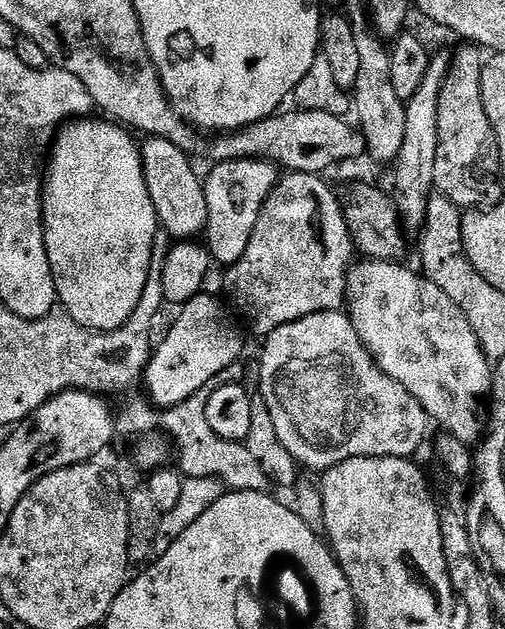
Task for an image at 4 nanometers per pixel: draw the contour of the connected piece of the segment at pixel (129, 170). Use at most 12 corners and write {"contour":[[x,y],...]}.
{"contour":[[58,131],[43,239],[66,317],[140,309],[161,220],[140,147]]}

